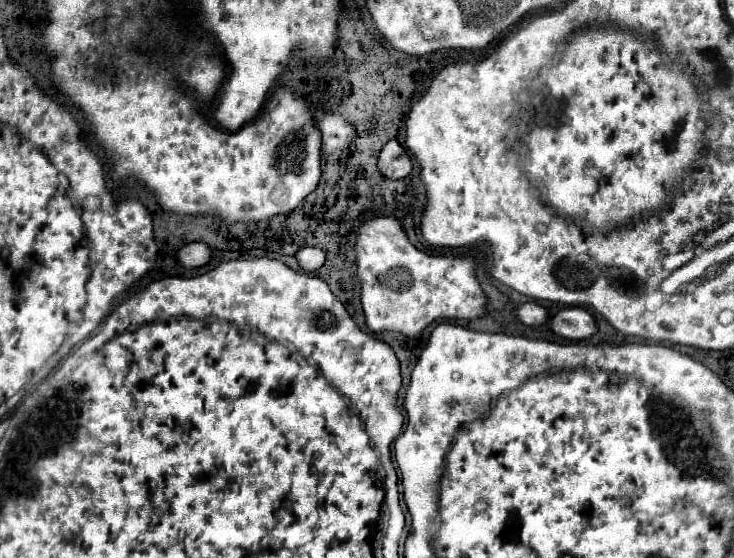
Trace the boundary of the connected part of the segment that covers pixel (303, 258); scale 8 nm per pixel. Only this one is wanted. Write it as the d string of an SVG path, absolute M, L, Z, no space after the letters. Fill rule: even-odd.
M302 247L298 253L296 253L296 259L298 259L298 265L300 269L304 271L316 271L322 267L322 263L326 261L326 253L318 247Z

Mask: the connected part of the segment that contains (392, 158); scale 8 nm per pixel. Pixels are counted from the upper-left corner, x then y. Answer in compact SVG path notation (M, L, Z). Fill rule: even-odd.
M394 139L394 141L388 141L380 151L378 167L384 173L384 177L404 179L412 171L412 159L410 159L410 153Z

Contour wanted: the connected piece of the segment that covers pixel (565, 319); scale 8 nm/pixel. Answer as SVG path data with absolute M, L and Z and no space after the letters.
M566 307L550 319L550 327L556 335L570 341L584 341L598 333L596 319L582 307Z

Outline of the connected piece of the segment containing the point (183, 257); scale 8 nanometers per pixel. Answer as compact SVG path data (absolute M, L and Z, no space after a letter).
M188 243L178 251L182 267L202 267L210 261L210 247L206 243Z

